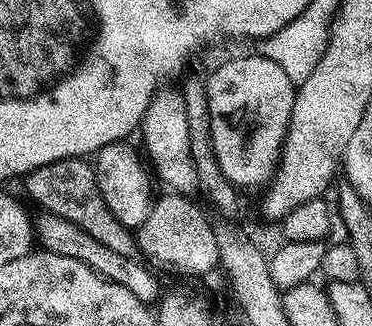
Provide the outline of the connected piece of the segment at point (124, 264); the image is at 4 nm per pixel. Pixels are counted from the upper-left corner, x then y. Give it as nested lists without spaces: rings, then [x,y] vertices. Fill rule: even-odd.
[[[45,211],[39,212],[37,215],[39,217],[36,217],[36,235],[45,252],[80,259],[80,263],[92,267],[101,277],[132,291],[132,295],[136,295],[136,299],[147,303],[154,303],[159,300],[158,281],[149,273],[151,270],[137,256],[134,256],[135,258],[129,257],[129,252],[117,253],[108,247],[104,247],[104,243],[96,243],[96,239],[92,239],[92,235],[88,235],[88,231],[80,231],[80,227],[76,227],[76,223],[68,223],[66,219],[60,219]]]

